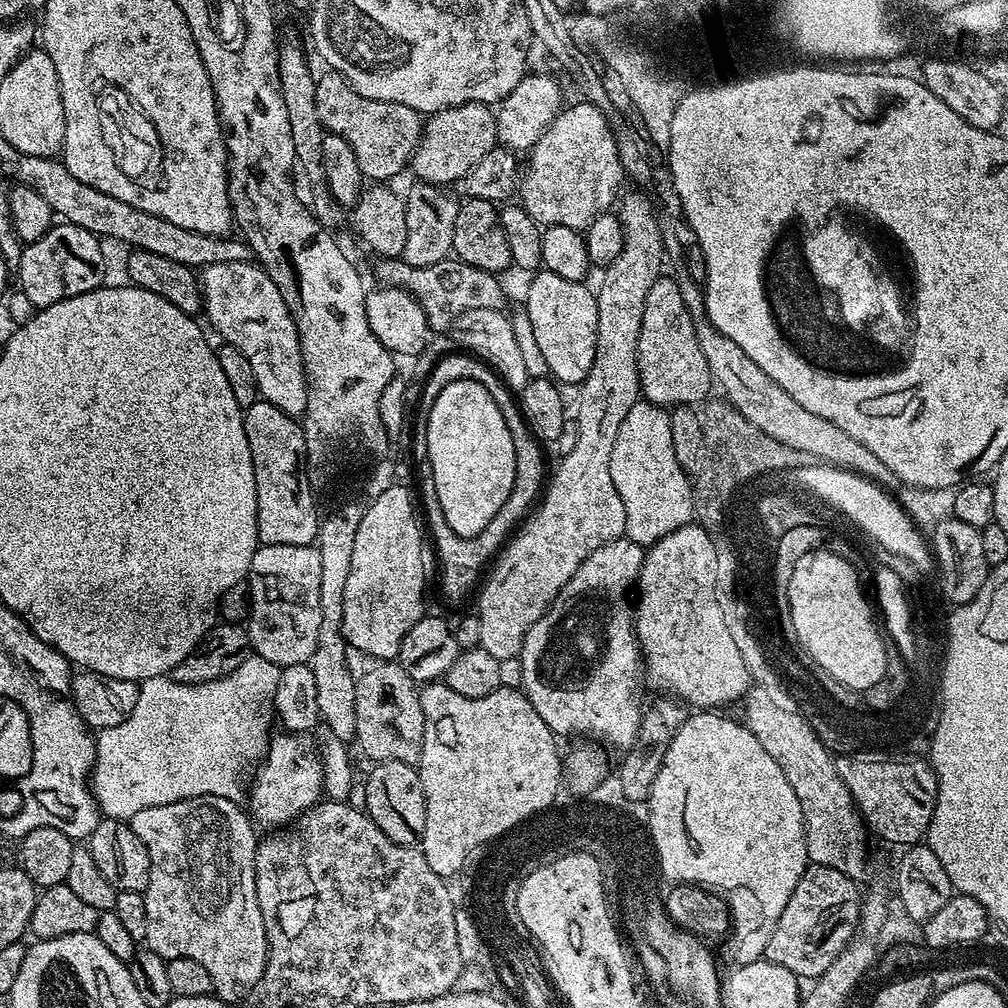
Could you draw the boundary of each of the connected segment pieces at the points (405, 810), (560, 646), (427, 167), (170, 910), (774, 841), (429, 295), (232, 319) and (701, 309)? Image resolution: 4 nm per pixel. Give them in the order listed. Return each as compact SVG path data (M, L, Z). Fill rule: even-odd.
M380 762L364 784L363 811L395 844L419 845L426 830L426 794L419 771L406 762Z
M627 538L598 546L598 550L574 570L574 578L562 586L546 614L542 614L526 634L519 654L522 662L520 688L530 706L538 710L538 718L542 718L557 737L580 736L576 738L587 738L608 750L626 750L638 734L642 703L636 687L640 680L642 684L642 653L636 639L634 589L645 551L645 545Z
M459 104L456 108L443 108L440 112L433 112L427 117L424 134L416 152L410 161L411 171L416 171L415 179L425 184L439 184L452 186L455 182L463 181L464 176L475 164L482 162L482 158L492 148L497 147L496 114L486 104Z
M199 796L166 806L146 806L146 810L138 810L130 821L134 834L142 838L142 846L150 854L150 882L144 891L146 938L143 943L166 961L194 958L194 962L210 973L213 993L228 1006L239 1000L247 1001L268 961L268 935L256 889L257 829L253 817L240 807L230 798Z
M700 710L692 715L674 734L646 801L650 844L663 857L668 876L687 876L689 885L707 886L722 893L731 913L730 931L723 941L724 956L732 966L749 964L763 957L766 942L770 942L798 878L810 863L802 806L798 794L786 782L782 766L762 750L762 742L747 726L716 710Z
M384 258L379 263L376 276L380 280L377 281L389 288L401 288L409 292L428 315L428 326L433 333L444 332L449 327L448 332L464 311L482 307L498 311L505 307L504 303L508 300L497 273L478 270L478 266L470 266L455 258L439 260L434 262L434 266L421 268L410 266L403 258Z
M218 262L203 269L202 312L208 315L223 343L246 354L262 399L278 406L287 416L303 417L308 405L308 378L304 373L300 331L278 286L274 286L259 263Z
M668 222L661 223L660 229L664 246L663 275L678 282L678 290L682 290L682 302L686 302L686 310L690 310L692 315L694 330L698 334L698 346L702 346L702 354L706 354L706 362L712 371L713 381L716 381L719 388L721 386L724 390L723 395L732 407L762 430L763 434L792 447L795 452L803 453L810 458L815 452L820 452L816 458L820 462L822 462L822 454L826 454L826 457L830 456L830 466L845 470L848 469L848 462L856 462L857 474L881 486L893 483L894 475L890 466L883 464L874 454L874 450L850 438L846 430L834 426L832 422L826 422L824 418L818 418L818 414L810 414L806 406L798 406L798 402L794 402L794 398L790 398L790 394L786 394L786 390L782 390L782 386L774 382L774 378L770 378L770 374L766 374L766 370L762 370L758 362L750 358L748 352L742 350L738 343L730 342L730 338L726 338L708 321L704 289L697 280L690 278L688 263L684 261L685 241L680 241L675 226Z

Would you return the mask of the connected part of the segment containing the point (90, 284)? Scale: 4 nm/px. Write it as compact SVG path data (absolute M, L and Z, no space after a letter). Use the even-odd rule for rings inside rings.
M67 222L53 223L51 230L42 234L42 238L23 245L18 273L19 291L24 292L38 310L78 294L93 292L105 283L104 275L108 272L104 248L100 244L103 244L101 237L90 230L82 230L82 226Z

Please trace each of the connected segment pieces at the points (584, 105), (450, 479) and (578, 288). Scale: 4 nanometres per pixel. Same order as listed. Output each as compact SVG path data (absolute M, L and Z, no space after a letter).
M577 101L575 105L561 109L554 122L527 153L528 177L520 184L518 203L528 211L530 218L537 220L541 226L570 226L571 229L584 232L598 217L611 209L609 207L612 202L614 204L617 201L616 194L626 175L618 154L620 144L617 138L614 138L609 117L588 102Z
M468 380L451 382L446 386L429 410L426 446L428 461L434 474L434 490L438 494L438 506L446 516L451 529L464 538L479 536L494 518L494 514L502 510L502 502L510 498L516 465L514 438L510 438L506 418L502 418L502 410L498 410L498 402L494 402L490 390L486 390L486 387L476 381Z
M547 270L537 271L529 280L532 281L528 284L526 311L530 318L530 326L534 326L534 339L542 349L542 358L546 358L546 369L561 385L579 386L583 384L586 374L590 374L590 366L594 366L598 342L598 302L595 291L591 287L588 289L587 283L567 280Z

